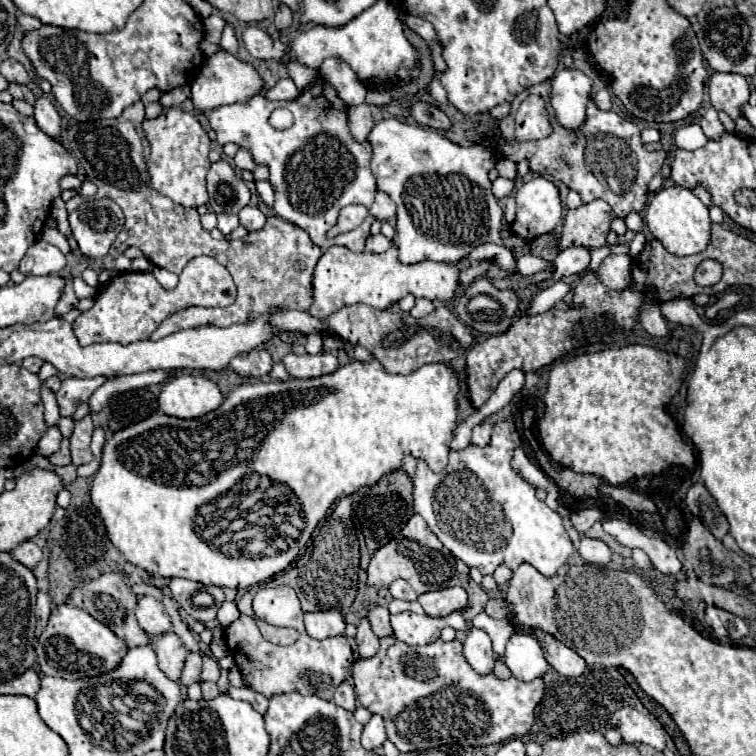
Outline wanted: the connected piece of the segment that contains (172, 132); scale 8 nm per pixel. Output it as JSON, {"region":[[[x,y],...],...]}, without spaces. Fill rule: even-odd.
{"region":[[[166,108],[154,120],[144,120],[142,124],[146,138],[150,140],[152,154],[148,160],[148,174],[152,186],[182,206],[200,206],[208,202],[206,192],[206,172],[210,168],[208,152],[210,138],[200,126],[196,116],[184,112],[182,108]]]}

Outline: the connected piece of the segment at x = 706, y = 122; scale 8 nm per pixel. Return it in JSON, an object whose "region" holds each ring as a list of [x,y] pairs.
{"region":[[[708,108],[706,114],[700,118],[700,128],[708,136],[708,140],[718,140],[722,134],[726,134],[726,128],[718,120],[718,114],[714,108]]]}

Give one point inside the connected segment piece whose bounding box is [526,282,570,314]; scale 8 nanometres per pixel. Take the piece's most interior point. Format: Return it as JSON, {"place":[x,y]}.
{"place":[548,298]}

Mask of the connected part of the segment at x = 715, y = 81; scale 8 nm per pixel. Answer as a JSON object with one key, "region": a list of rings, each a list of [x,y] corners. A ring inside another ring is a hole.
{"region":[[[712,74],[710,78],[710,102],[716,110],[724,110],[732,120],[740,118],[740,104],[748,102],[748,80],[740,74]]]}

